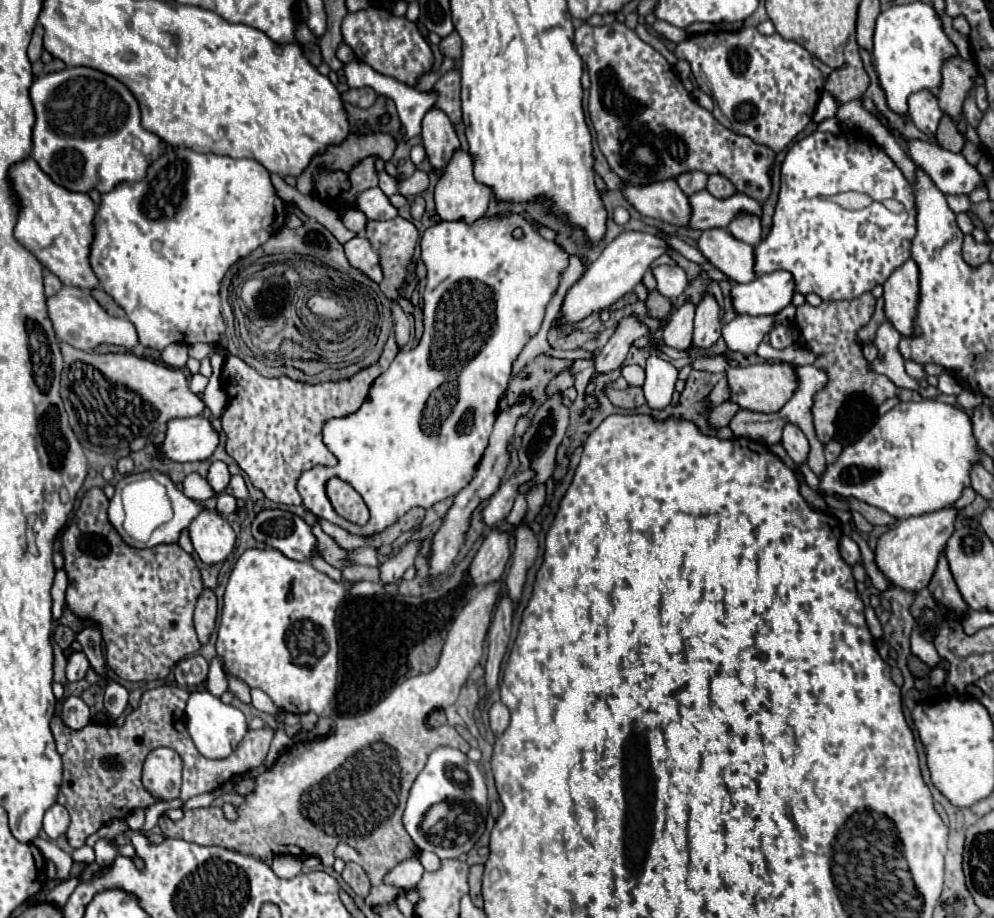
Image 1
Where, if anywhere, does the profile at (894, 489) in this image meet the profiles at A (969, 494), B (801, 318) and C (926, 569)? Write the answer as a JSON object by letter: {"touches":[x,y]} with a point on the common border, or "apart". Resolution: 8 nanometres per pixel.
{"A":{"touches":[960,495]},"B":{"touches":[910,401]},"C":{"touches":[923,513]}}

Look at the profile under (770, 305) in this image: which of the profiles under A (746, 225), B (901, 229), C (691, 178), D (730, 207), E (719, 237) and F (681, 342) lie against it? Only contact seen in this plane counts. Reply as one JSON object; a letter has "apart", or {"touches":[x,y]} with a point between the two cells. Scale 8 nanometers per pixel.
{"A":"apart","B":{"touches":[785,272]},"C":"apart","D":"apart","E":{"touches":[747,281]},"F":"apart"}

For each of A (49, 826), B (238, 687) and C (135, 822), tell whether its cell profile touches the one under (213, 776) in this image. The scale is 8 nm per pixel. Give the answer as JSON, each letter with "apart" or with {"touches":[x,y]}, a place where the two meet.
{"A":{"touches":[68,815]},"B":"apart","C":{"touches":[133,810]}}

